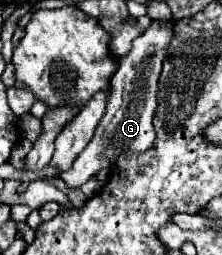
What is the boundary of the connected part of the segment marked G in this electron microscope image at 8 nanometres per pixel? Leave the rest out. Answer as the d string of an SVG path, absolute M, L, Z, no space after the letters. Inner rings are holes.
M152 22L150 28L140 38L134 40L130 54L126 54L120 60L118 72L110 80L112 96L108 100L106 114L94 132L94 138L84 148L84 152L80 152L80 156L74 160L70 172L64 172L60 176L68 188L78 190L84 182L90 180L90 176L94 176L100 170L116 164L122 150L144 152L154 144L156 132L152 126L152 118L154 118L154 110L156 110L158 78L160 78L162 60L166 56L166 50L168 50L172 36L174 36L172 22L166 22L166 24Z

